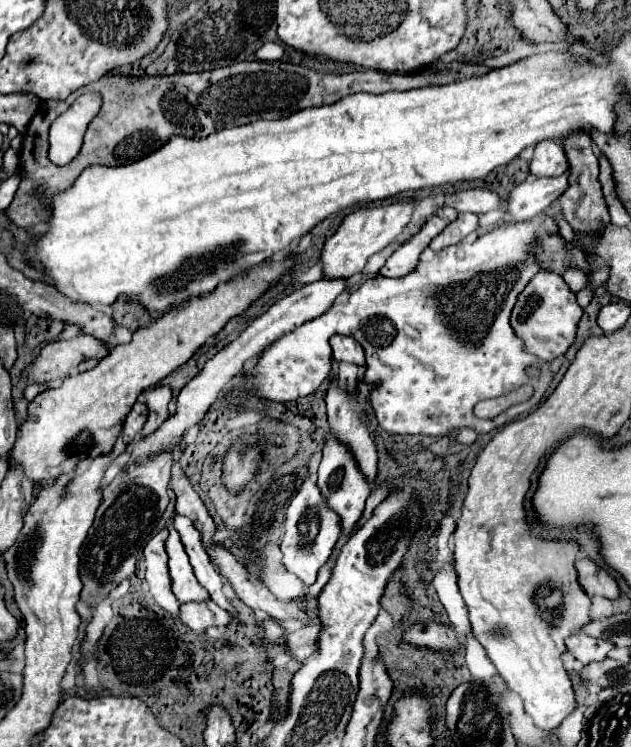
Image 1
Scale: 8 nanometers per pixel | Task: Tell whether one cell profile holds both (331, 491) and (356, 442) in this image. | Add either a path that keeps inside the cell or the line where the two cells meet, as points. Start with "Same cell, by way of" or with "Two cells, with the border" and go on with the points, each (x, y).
Two cells, with the border (328, 436), (335, 437), (335, 440), (343, 443), (350, 450), (356, 463), (358, 463), (359, 472), (362, 472), (368, 483), (372, 485)

